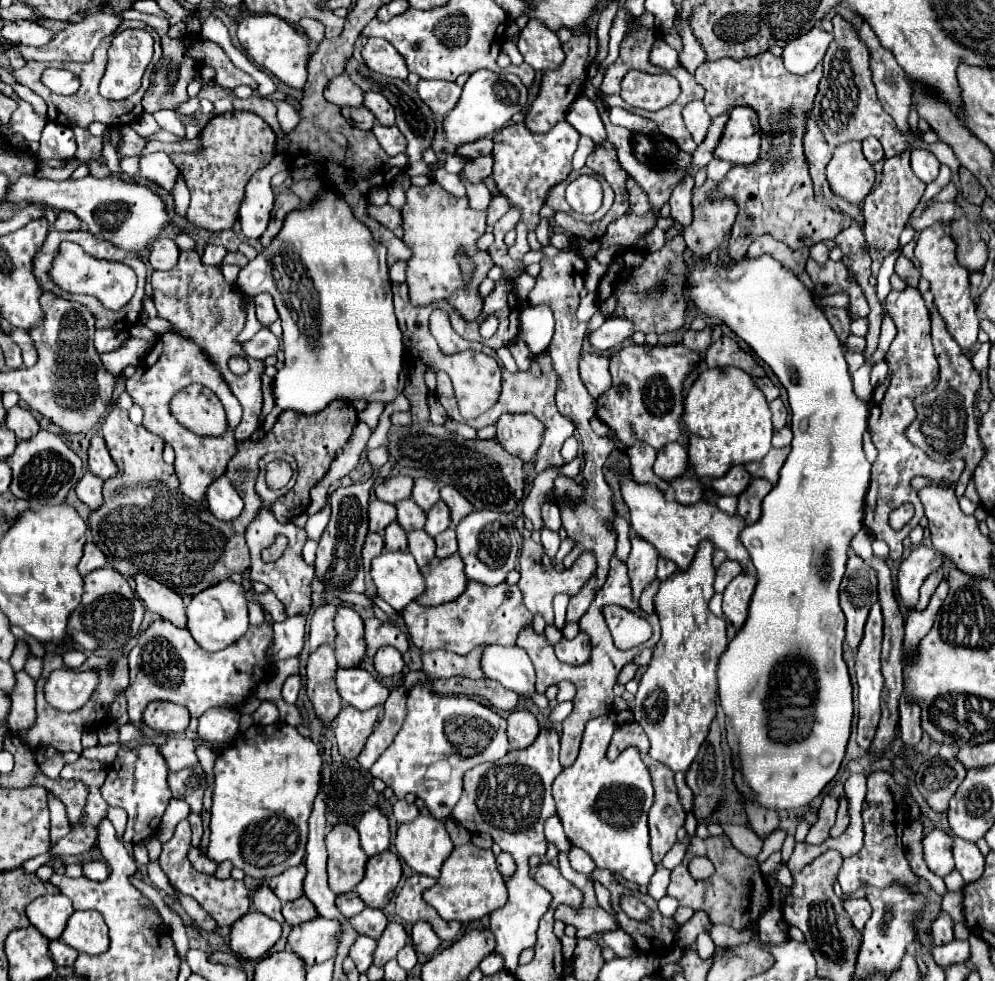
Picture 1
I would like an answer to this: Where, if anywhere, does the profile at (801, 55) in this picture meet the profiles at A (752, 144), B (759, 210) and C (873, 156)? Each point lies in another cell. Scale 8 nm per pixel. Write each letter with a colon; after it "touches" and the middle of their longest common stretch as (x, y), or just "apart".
A: apart
B: touches (797, 73)
C: apart

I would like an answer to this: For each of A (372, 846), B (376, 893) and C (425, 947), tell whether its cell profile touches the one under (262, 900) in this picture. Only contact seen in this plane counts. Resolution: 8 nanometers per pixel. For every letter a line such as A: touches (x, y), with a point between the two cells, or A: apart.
A: apart
B: apart
C: apart

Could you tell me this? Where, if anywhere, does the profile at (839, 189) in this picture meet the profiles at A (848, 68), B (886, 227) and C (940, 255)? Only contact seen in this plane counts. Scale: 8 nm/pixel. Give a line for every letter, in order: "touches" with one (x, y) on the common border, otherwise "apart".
A: touches (847, 143)
B: touches (868, 194)
C: apart

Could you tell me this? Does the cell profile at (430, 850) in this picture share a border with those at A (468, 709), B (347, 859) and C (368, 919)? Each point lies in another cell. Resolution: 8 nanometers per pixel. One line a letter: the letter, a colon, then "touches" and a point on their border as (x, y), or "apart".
A: touches (435, 818)
B: apart
C: apart

